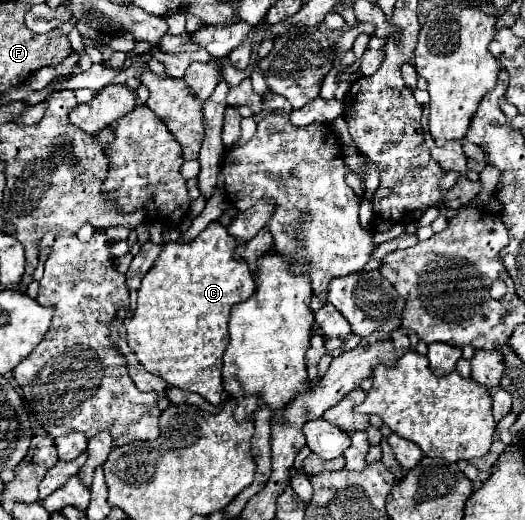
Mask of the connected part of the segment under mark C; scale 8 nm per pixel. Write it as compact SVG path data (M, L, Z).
M211 222L197 238L191 242L167 242L153 268L143 276L141 288L137 290L137 308L127 316L127 342L129 348L137 354L139 362L147 372L161 376L169 386L181 390L197 392L207 402L219 406L223 400L223 378L221 378L221 356L229 344L229 310L233 304L245 302L249 294L255 292L253 276L247 262L233 256L235 238L227 232L221 222Z

